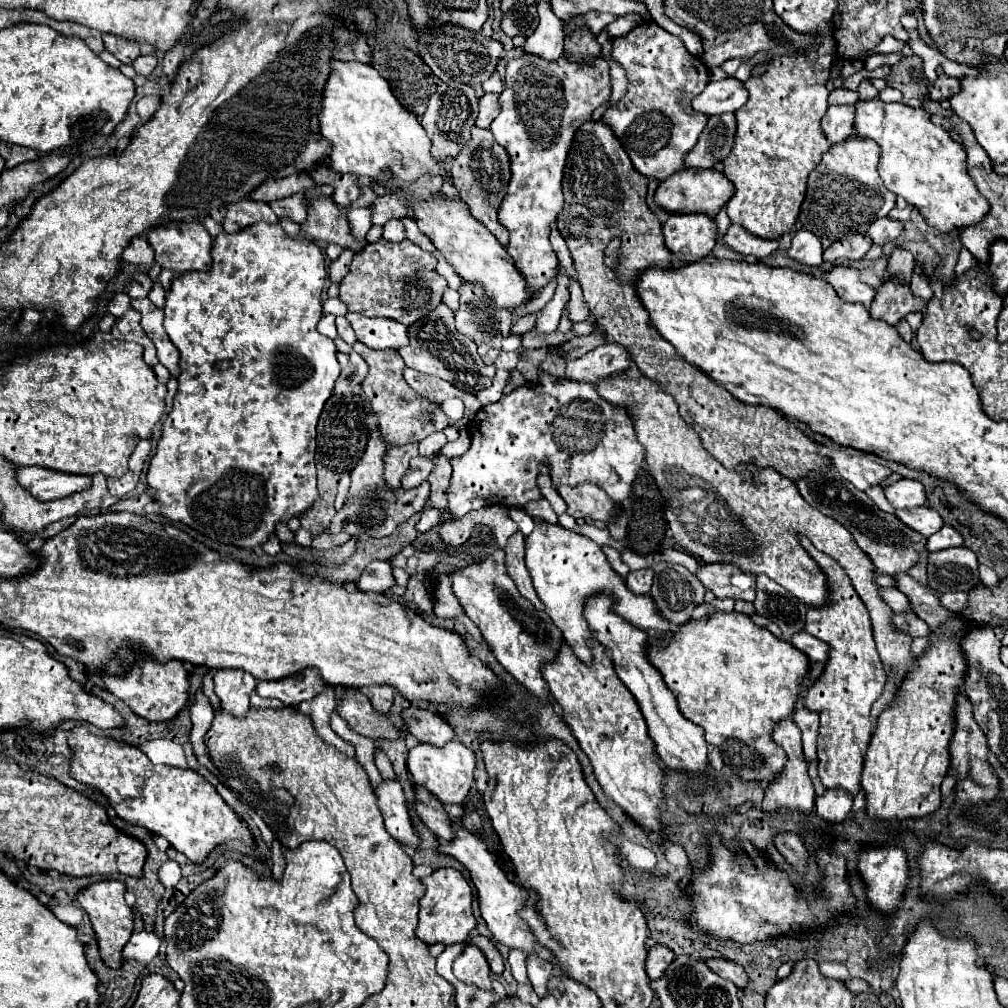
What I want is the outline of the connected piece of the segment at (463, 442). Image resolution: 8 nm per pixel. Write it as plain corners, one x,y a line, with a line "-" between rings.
463,429
459,432
459,435
461,436
459,439
447,442
440,451
449,459
462,455
470,446
471,440
469,432

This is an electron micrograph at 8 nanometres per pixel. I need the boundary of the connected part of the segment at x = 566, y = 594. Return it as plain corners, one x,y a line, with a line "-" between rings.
539,519
535,521
537,525
533,533
525,539
525,565
531,573
539,599
545,603
545,611
561,629
567,645
583,663
593,661
591,647
587,645
587,641
593,639
593,631
583,617
583,607
585,599
597,593
607,593
613,599
613,611
637,629
645,629
647,635
651,635
653,639
669,639
675,633
673,625
663,619
655,601
649,595
637,595
629,591
629,587
625,587
625,579
617,571
613,571
597,543
561,525
549,525

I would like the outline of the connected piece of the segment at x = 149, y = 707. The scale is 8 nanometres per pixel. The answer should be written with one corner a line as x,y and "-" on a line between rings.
139,657
135,667
125,677
111,677
107,673
101,675
107,689
119,697
135,715
147,721
171,721
179,715
179,711
187,705
189,699
189,671
181,661
169,663
153,663
151,659

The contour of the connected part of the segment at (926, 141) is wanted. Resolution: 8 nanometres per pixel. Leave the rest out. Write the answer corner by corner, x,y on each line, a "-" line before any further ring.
879,97
869,101
855,103
855,135
861,139
873,139
881,147
879,175
889,191
901,195
907,203
915,205
925,221
939,231
953,231
959,227
967,227
979,223
981,217
989,211
989,203
981,197
975,183
967,175
965,167
965,151
963,147
951,139
949,131
937,127
925,109
915,109
905,103
885,103

